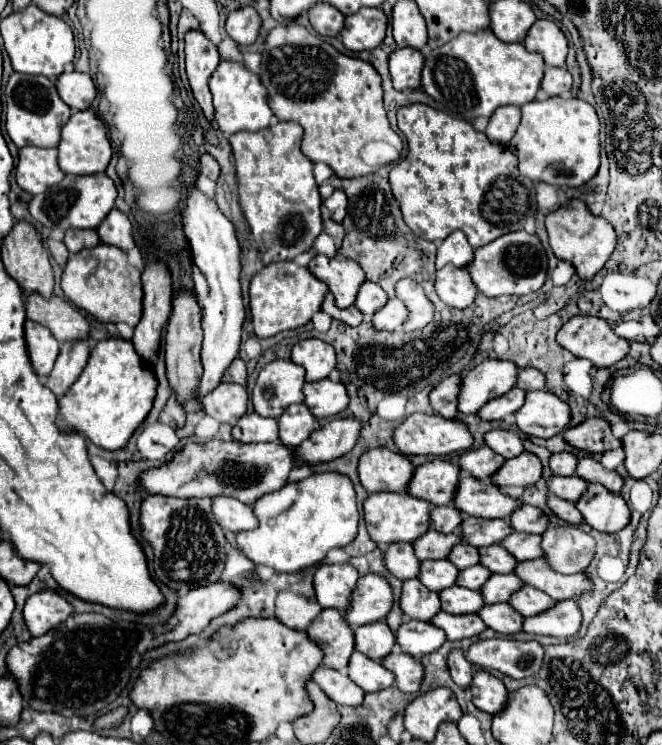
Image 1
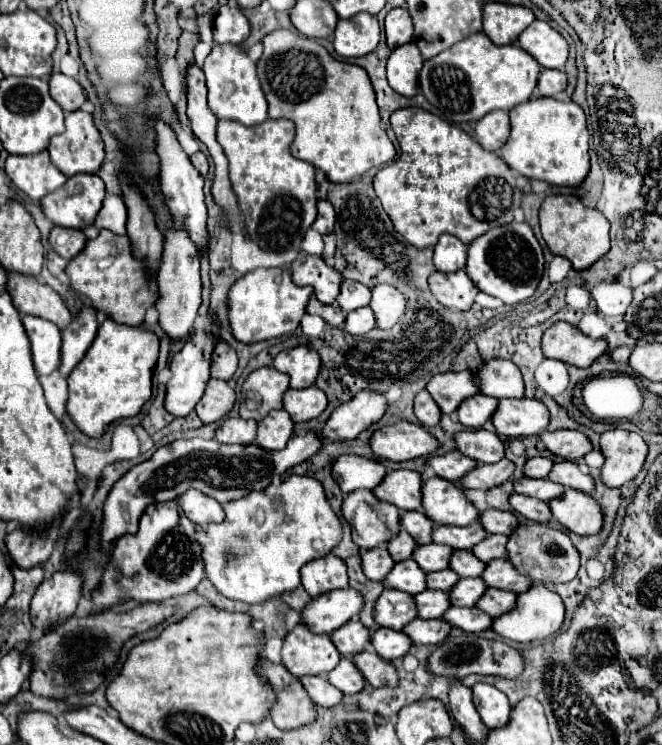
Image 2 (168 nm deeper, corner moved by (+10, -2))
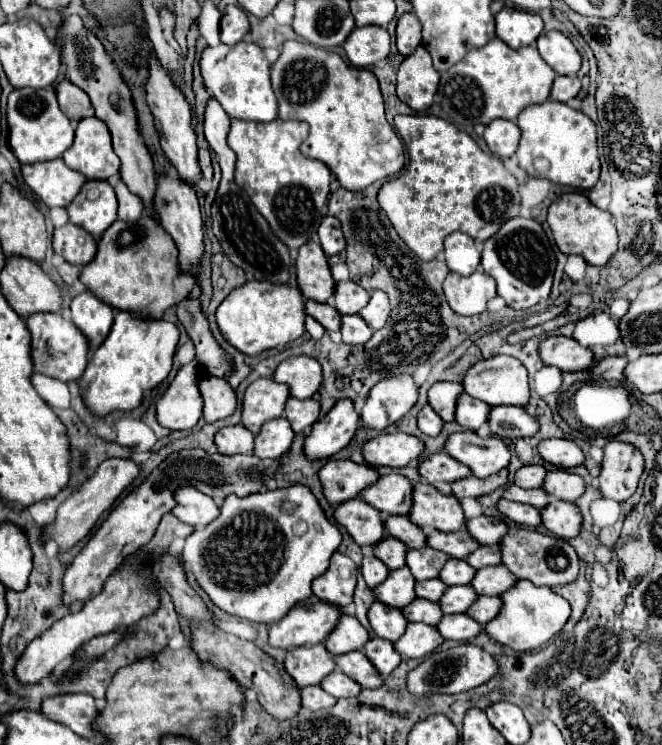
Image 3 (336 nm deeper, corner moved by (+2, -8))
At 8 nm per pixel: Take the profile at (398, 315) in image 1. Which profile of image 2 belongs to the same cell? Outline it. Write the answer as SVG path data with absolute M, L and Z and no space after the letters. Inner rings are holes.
M368 306L360 308L360 310L352 310L346 314L346 322L344 322L344 330L352 336L360 336L370 332L376 326L374 314L372 310L368 310Z

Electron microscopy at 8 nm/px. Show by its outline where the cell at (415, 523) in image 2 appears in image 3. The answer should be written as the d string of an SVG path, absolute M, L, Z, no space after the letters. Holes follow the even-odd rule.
M388 516L386 518L386 528L388 532L402 540L408 548L416 548L416 550L422 550L426 546L426 534L420 526L416 526L408 516Z

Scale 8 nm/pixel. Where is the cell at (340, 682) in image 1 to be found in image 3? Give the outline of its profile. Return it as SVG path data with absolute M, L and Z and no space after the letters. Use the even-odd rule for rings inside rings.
M308 686L300 690L302 694L302 706L310 710L322 710L322 708L332 708L336 704L334 696L328 696L320 686Z

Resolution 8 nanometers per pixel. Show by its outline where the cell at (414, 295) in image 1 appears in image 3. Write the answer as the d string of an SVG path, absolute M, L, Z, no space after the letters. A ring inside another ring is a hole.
M374 290L372 292L372 298L368 302L366 308L362 308L358 314L364 316L364 320L374 328L374 330L380 330L386 326L388 318L390 318L390 300L388 300L388 294L382 292L382 290Z

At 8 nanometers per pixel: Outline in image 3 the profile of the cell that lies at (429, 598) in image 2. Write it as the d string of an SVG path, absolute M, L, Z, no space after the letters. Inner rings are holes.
M416 598L412 604L408 604L404 608L404 616L410 622L424 622L424 624L432 624L436 626L442 620L442 608L438 602L432 600L424 600L424 598Z

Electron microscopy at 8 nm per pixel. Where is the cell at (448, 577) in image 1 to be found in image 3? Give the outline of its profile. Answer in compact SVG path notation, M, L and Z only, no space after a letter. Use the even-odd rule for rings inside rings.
M408 566L400 568L400 570L392 570L388 580L384 584L380 584L380 588L374 588L374 596L388 604L388 606L398 606L398 608L404 608L408 606L414 598L416 598L416 580L410 572Z

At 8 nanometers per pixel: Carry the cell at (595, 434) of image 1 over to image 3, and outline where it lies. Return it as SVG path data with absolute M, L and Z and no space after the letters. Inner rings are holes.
M560 438L542 440L538 444L538 452L546 462L560 468L576 468L586 460L582 448L572 440L560 440Z

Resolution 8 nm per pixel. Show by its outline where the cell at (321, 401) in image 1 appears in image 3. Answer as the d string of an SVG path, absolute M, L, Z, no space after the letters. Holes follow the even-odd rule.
M290 398L284 408L284 418L290 422L294 432L306 432L320 416L320 402L316 398Z

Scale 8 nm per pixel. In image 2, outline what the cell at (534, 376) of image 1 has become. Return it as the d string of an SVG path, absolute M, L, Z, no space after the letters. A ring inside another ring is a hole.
M492 358L482 366L474 368L474 382L480 394L492 398L522 398L524 382L518 366L514 362Z

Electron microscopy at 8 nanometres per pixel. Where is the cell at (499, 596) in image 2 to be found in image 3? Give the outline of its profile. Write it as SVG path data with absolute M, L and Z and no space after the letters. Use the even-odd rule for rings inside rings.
M480 596L476 604L468 610L468 616L472 616L480 624L488 624L496 618L496 614L502 610L502 598L500 596Z

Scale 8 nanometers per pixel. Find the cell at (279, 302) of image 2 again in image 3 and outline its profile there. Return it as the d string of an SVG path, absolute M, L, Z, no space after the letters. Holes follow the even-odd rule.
M252 280L228 294L228 300L224 300L216 312L216 320L220 332L234 348L258 356L262 350L286 346L304 334L304 302L306 298L296 286Z

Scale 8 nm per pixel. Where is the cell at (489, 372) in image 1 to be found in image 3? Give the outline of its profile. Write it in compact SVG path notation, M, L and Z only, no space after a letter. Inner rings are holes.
M436 382L428 390L428 404L436 410L436 414L440 414L444 422L452 422L456 412L456 402L462 392L464 386L460 382Z

